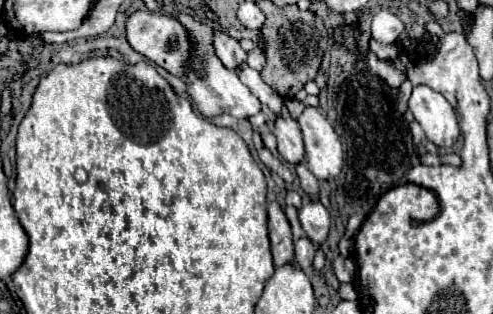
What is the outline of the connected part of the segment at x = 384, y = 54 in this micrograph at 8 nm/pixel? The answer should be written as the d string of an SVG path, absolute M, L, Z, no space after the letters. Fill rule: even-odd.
M373 38L369 40L369 49L381 60L397 59L401 52L396 45L383 45Z

